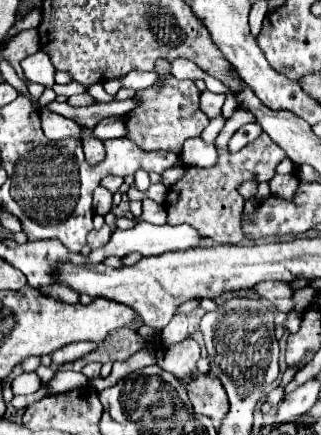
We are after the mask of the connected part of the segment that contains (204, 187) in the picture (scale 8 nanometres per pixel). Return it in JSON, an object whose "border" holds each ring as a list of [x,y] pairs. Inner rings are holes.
{"border":[[[262,132],[254,142],[244,146],[236,154],[220,154],[212,168],[188,166],[182,180],[172,184],[166,194],[166,214],[168,224],[190,224],[198,230],[202,238],[216,240],[216,244],[238,244],[244,240],[240,214],[244,210],[244,198],[238,194],[238,186],[244,182],[270,182],[276,174],[276,166],[286,158],[284,150]],[[176,192],[176,196],[172,196]]]}

